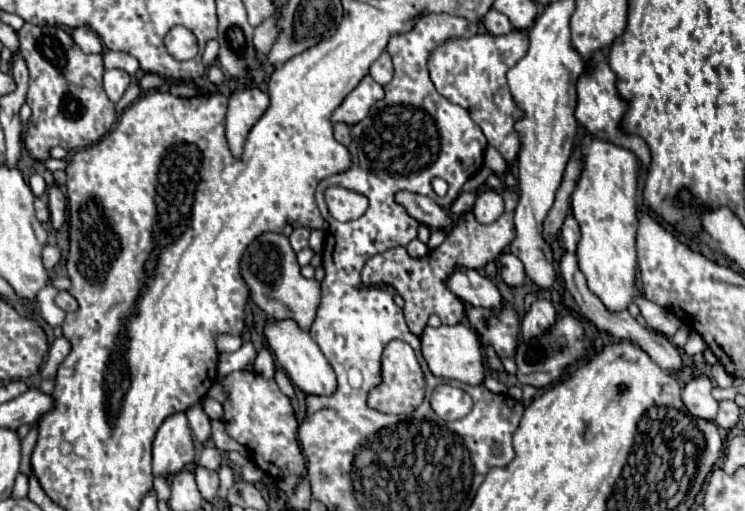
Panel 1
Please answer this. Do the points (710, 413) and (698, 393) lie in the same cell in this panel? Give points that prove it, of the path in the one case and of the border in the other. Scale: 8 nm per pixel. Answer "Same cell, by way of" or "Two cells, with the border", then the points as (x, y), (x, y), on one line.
Same cell, by way of (703, 403)

